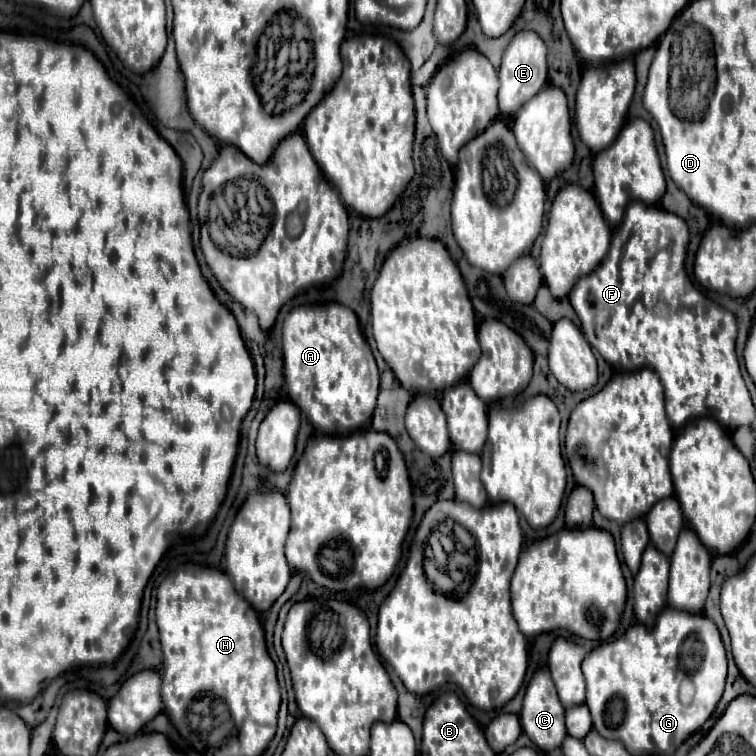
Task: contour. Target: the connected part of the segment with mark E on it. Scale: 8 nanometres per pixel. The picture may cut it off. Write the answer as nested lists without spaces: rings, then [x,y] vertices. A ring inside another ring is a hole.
[[[519,31],[507,45],[499,67],[499,111],[503,117],[511,117],[517,109],[529,101],[541,87],[547,85],[547,45],[535,31]]]

